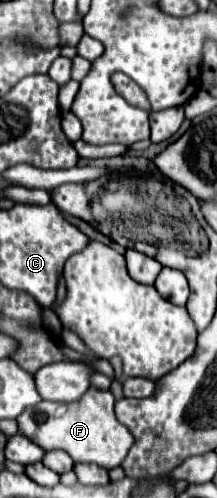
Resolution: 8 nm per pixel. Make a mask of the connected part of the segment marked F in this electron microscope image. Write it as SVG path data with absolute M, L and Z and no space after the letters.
M89 388L81 402L57 404L57 402L39 402L33 408L27 408L19 418L19 430L43 450L63 450L75 462L93 462L107 470L121 466L129 448L133 446L133 434L115 418L113 412L115 398L109 390Z

